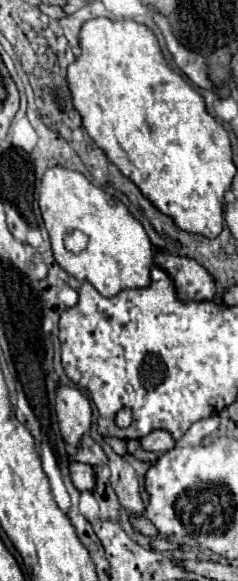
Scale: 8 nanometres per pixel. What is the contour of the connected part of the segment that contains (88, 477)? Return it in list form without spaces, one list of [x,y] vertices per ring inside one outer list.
[[[70,462],[70,478],[72,484],[82,492],[82,490],[92,490],[94,488],[94,470],[90,464],[80,464],[80,462]]]

